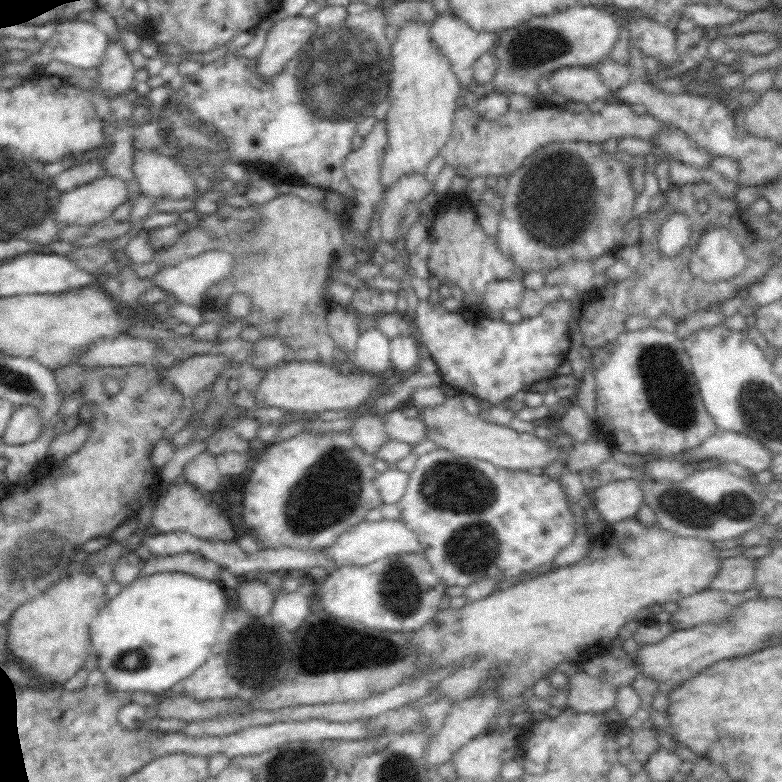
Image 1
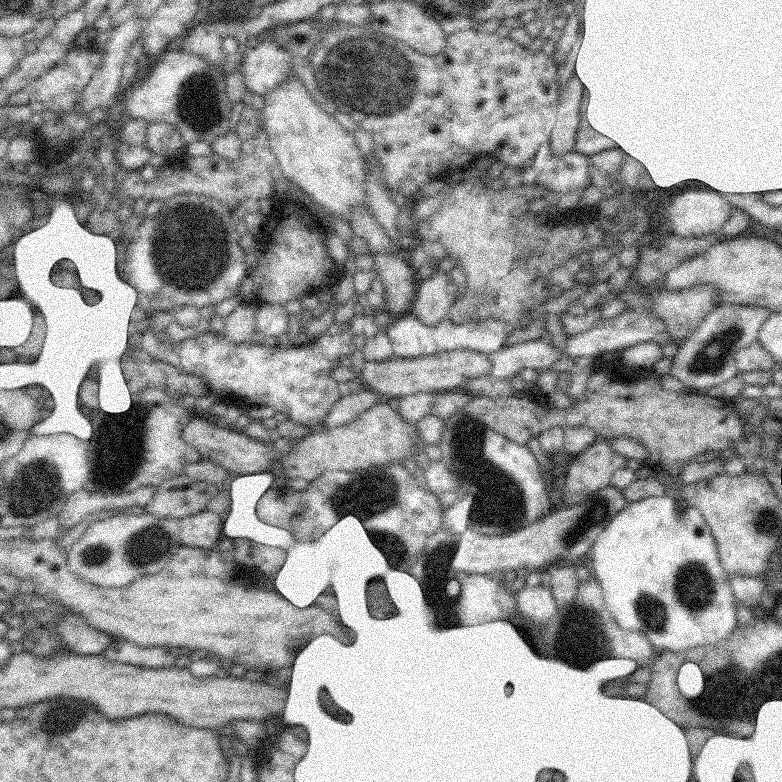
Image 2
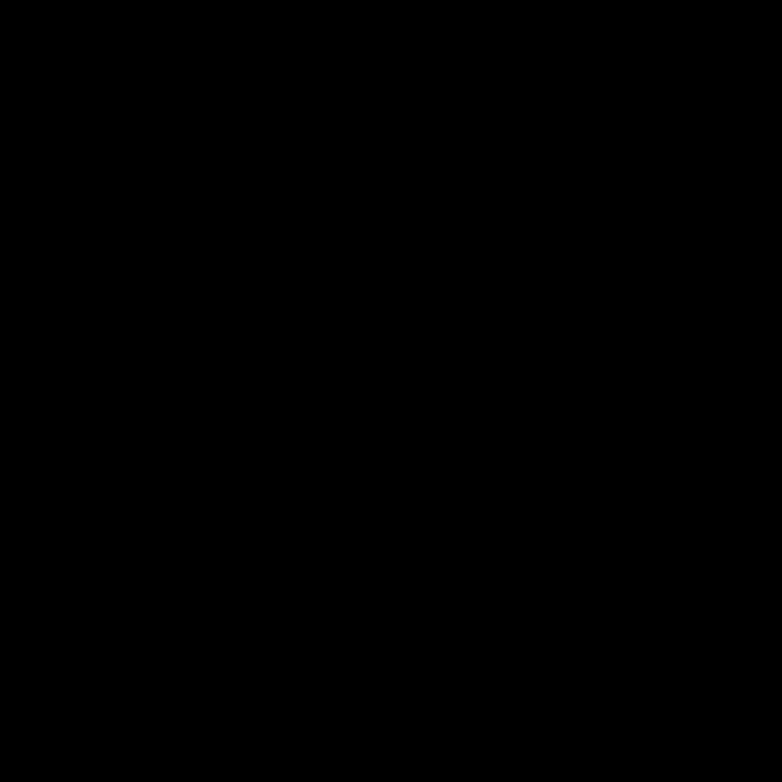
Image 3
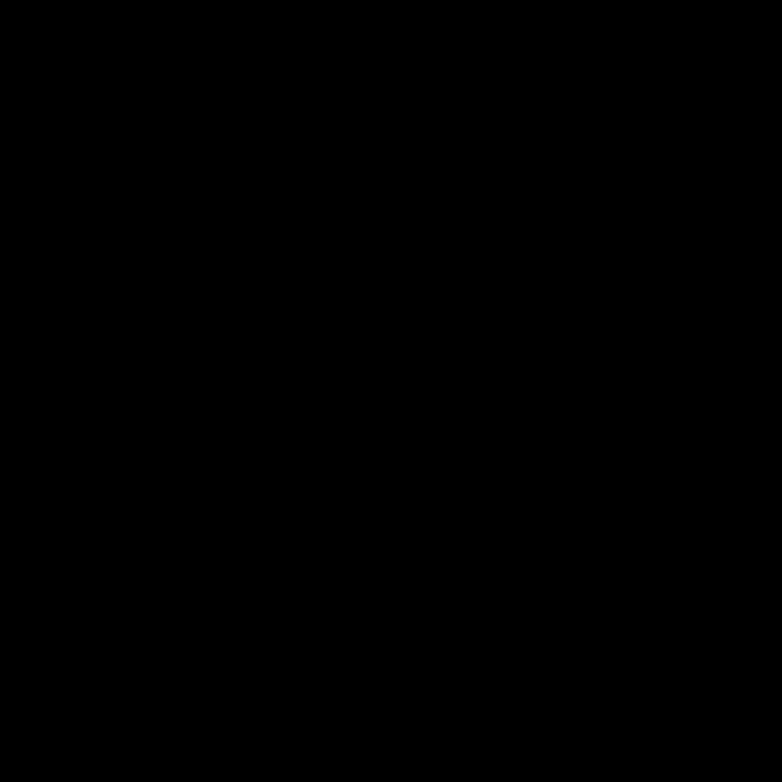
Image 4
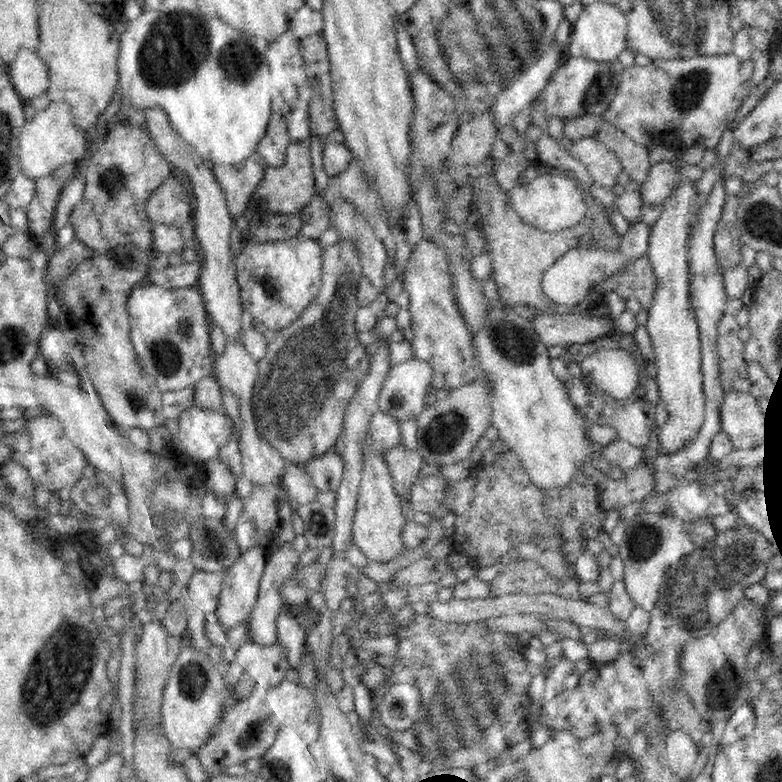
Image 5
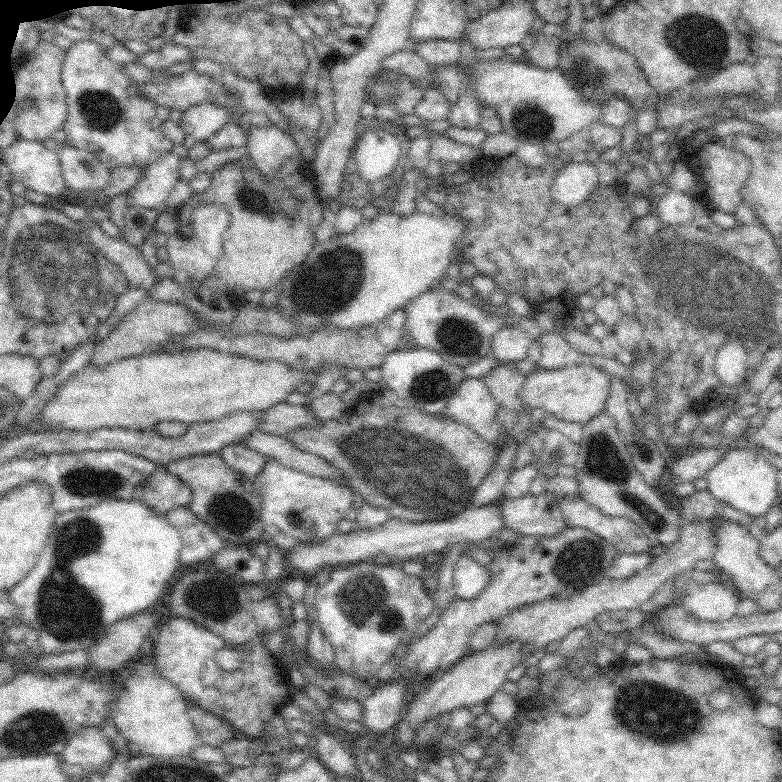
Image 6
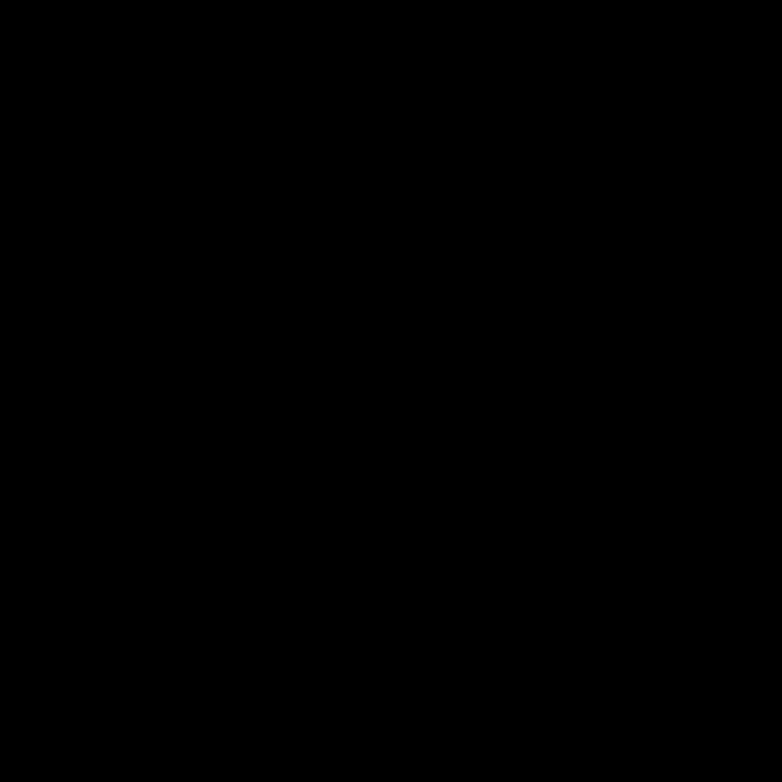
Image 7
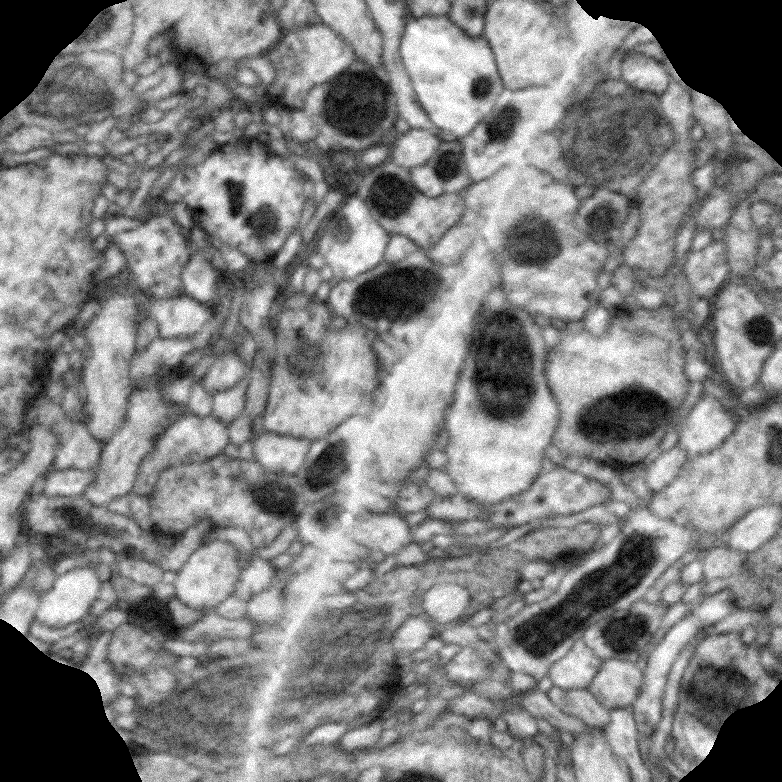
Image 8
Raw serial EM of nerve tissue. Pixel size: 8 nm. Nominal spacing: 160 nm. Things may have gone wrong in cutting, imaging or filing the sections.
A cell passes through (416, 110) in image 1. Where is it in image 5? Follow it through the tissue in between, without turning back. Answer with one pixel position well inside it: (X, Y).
(532, 411)

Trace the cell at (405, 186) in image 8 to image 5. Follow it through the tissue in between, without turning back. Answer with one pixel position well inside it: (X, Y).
(288, 189)

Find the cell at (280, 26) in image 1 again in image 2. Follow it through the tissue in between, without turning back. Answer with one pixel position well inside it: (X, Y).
(401, 19)

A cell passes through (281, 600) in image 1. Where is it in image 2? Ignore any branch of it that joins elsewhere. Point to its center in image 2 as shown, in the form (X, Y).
(538, 603)

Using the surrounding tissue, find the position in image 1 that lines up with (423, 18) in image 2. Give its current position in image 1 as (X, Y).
(284, 35)

